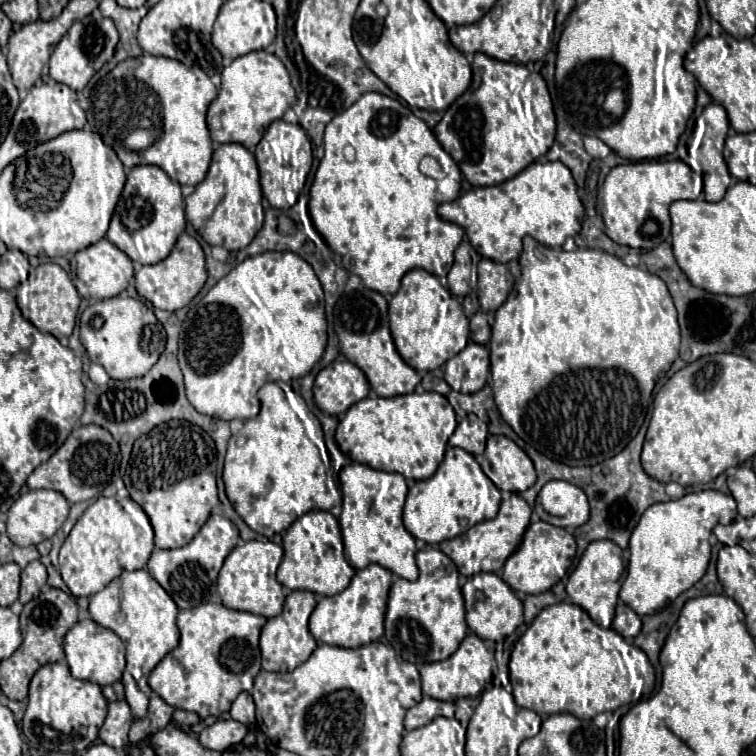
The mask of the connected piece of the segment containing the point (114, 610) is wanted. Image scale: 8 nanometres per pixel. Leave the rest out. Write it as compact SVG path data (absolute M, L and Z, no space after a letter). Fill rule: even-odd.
M124 570L104 590L100 590L90 598L88 612L98 626L112 630L124 640L126 670L122 684L126 688L126 702L134 718L146 716L148 698L152 694L148 686L148 676L154 670L154 666L178 646L180 640L180 632L176 626L178 606L146 570L134 570L134 572Z

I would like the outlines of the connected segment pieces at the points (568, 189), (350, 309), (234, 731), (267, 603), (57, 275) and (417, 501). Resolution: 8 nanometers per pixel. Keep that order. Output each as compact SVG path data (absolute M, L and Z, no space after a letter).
M532 162L518 176L498 186L478 186L454 202L440 204L438 216L462 226L480 256L506 264L520 256L524 236L532 236L536 242L552 248L558 248L566 238L576 236L584 220L584 206L578 198L576 182L564 164Z
M364 288L360 292L342 294L334 306L334 314L334 332L338 336L342 354L366 374L372 390L378 396L398 396L414 392L420 376L396 352L388 328L388 302L384 296L380 296L380 292Z
M218 720L200 732L200 744L204 748L224 752L232 744L238 744L246 736L246 732L248 732L248 726L236 720Z
M250 540L242 546L236 546L228 560L224 560L224 566L218 575L217 592L221 602L210 602L210 604L222 604L232 610L244 610L252 612L264 618L278 616L282 612L284 604L284 588L276 580L276 568L282 560L283 548L268 540L266 542Z
M40 264L36 266L30 274L28 280L16 286L16 302L22 312L22 316L32 322L40 332L48 332L62 346L68 346L68 336L74 330L76 324L76 314L80 306L80 296L68 276L58 264Z
M446 448L444 460L434 476L418 480L408 490L404 504L404 526L414 538L428 544L440 544L442 540L450 540L482 520L494 518L498 506L500 490L482 472L474 456L462 448Z

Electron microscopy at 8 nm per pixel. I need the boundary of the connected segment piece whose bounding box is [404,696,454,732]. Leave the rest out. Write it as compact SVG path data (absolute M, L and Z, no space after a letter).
M424 696L416 706L412 706L406 712L404 728L408 732L410 730L416 730L416 728L422 728L424 724L432 722L436 716L454 718L454 704L452 702L440 702L440 700L434 700L430 696Z

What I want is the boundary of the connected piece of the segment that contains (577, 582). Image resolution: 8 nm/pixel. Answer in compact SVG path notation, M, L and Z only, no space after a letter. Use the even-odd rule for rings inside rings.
M596 540L590 542L586 552L582 554L578 566L568 578L566 584L566 594L574 604L584 608L596 624L602 628L610 628L612 618L614 618L614 608L618 602L618 592L620 592L620 582L624 574L624 562L622 562L622 550L618 544L612 544L610 540Z

